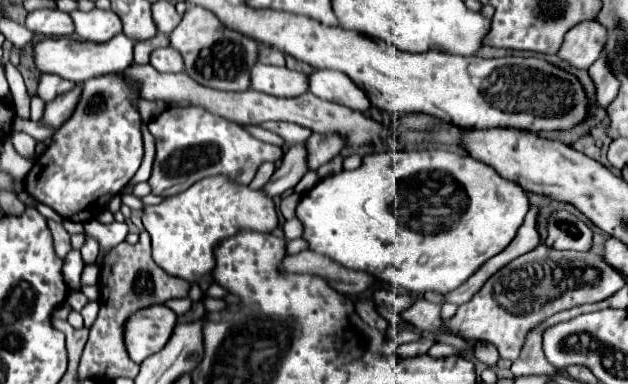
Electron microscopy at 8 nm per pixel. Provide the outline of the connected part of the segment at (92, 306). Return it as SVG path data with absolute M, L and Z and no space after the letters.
M89 300L89 302L85 304L85 308L81 310L81 316L83 316L87 328L95 322L95 318L97 318L97 310L99 310L99 304L97 304L95 300Z

